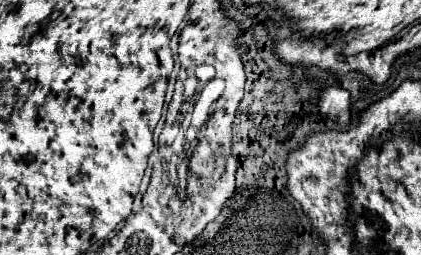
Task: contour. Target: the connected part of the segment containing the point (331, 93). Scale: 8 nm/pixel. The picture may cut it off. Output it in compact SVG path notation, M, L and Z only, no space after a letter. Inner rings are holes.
M325 86L319 90L319 112L323 116L333 118L339 124L347 124L351 120L349 104L351 104L349 92L339 86Z

